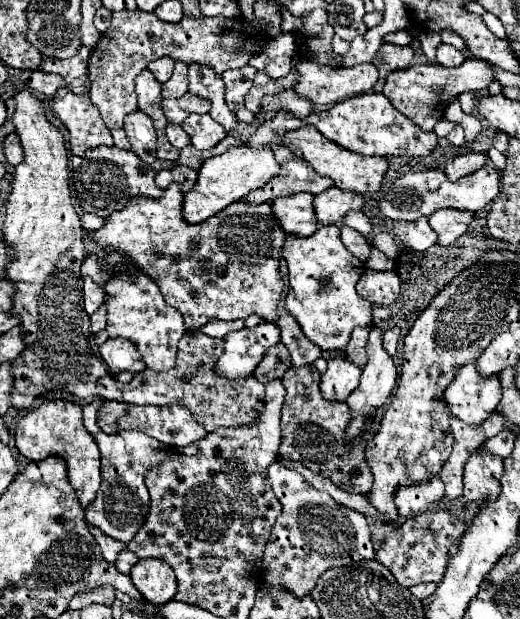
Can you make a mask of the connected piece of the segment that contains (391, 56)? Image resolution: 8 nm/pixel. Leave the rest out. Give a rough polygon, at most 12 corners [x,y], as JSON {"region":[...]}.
{"region":[[382,44],[372,64],[380,82],[408,67],[414,50],[409,45]]}

